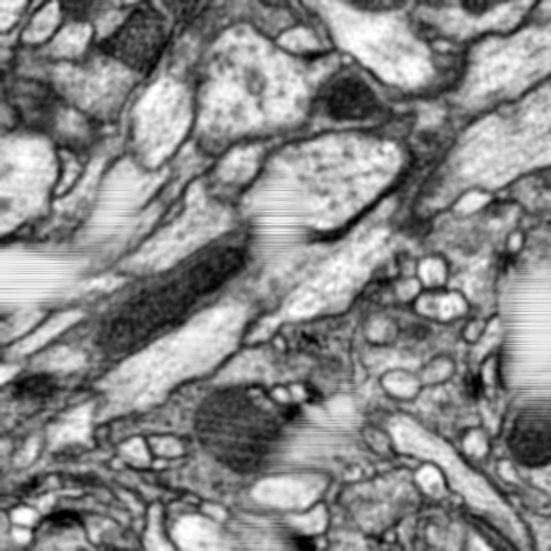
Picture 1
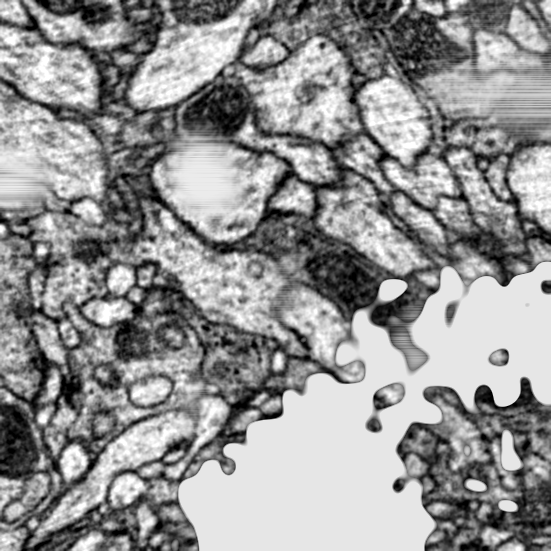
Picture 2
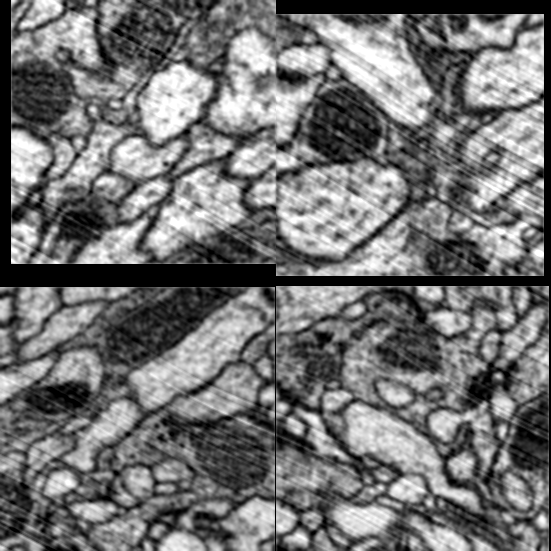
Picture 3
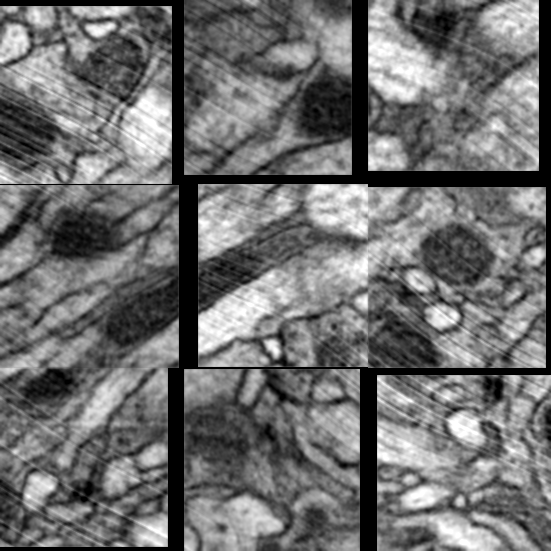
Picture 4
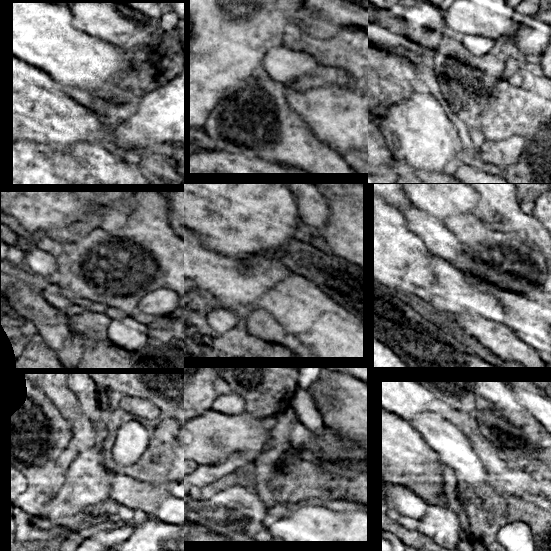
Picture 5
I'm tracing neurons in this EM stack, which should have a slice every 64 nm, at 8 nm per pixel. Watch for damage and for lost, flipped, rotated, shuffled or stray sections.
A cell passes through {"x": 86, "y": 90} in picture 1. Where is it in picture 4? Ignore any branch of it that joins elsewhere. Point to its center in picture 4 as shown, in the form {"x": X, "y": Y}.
{"x": 108, "y": 67}

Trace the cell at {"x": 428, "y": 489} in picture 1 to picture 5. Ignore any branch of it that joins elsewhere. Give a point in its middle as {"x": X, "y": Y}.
{"x": 176, "y": 510}

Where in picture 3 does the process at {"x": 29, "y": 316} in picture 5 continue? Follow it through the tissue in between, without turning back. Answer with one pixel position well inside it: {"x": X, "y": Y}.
{"x": 527, "y": 331}

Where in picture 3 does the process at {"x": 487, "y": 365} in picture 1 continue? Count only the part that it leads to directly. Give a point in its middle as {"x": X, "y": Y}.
{"x": 502, "y": 408}

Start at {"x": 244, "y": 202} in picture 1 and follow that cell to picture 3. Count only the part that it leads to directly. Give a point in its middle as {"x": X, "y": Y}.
{"x": 275, "y": 189}

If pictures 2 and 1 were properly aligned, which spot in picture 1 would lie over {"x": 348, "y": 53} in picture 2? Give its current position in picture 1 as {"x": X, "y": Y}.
{"x": 209, "y": 42}

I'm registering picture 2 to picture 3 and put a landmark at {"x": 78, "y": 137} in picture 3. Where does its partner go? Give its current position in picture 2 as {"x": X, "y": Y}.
{"x": 483, "y": 159}

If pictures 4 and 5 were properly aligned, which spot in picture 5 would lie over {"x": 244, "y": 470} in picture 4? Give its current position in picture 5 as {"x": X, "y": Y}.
{"x": 316, "y": 483}

